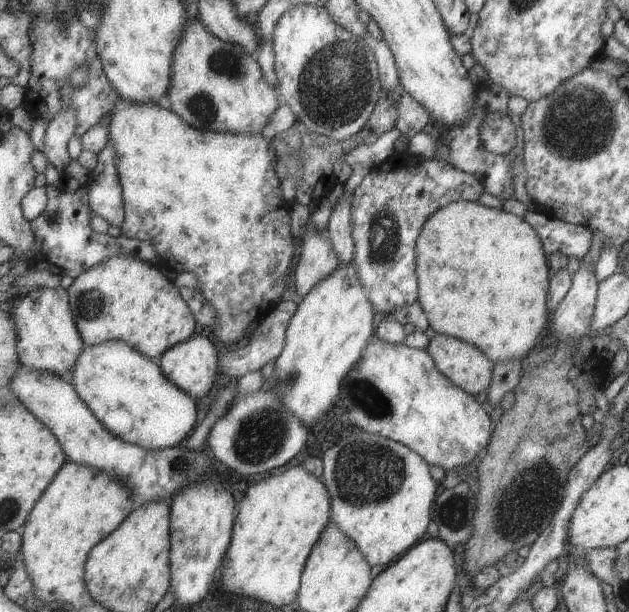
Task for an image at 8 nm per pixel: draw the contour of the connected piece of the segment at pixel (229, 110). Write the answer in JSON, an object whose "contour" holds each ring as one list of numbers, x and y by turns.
{"contour":[[198,18,186,22,182,40,174,48,172,75,165,104,198,130,260,134,279,107,276,90,264,78,256,55,210,34]]}

